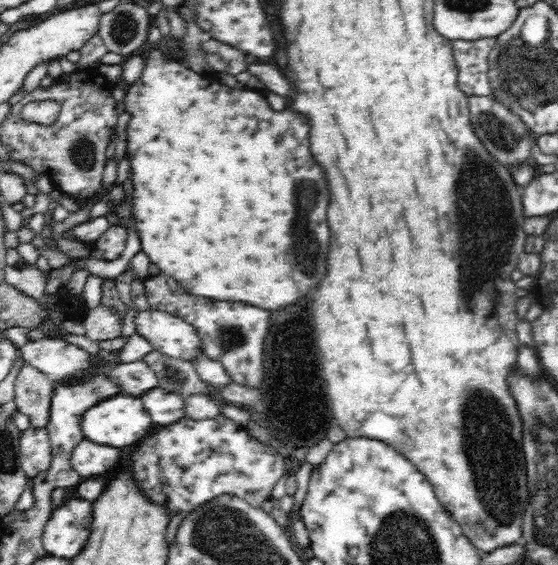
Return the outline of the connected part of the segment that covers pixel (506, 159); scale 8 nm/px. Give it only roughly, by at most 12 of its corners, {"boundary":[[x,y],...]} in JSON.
{"boundary":[[469,95],[470,123],[499,163],[530,160],[525,123],[491,96]]}

